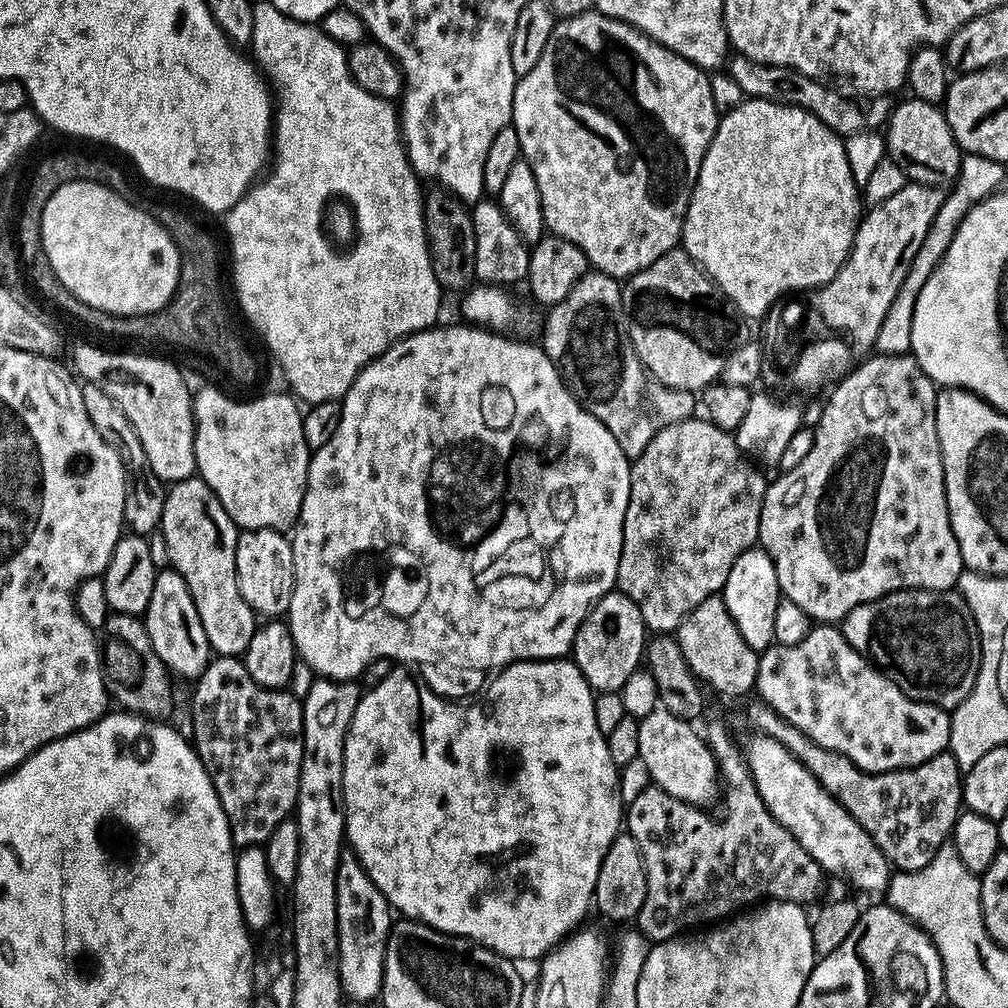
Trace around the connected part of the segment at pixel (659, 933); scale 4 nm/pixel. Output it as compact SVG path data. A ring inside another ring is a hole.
M724 724L710 725L706 739L722 777L722 804L724 800L726 807L736 808L736 817L715 820L704 813L707 811L703 807L682 802L655 786L642 790L638 798L626 804L626 832L634 838L634 842L638 842L646 870L646 902L642 902L642 910L637 914L634 924L649 942L670 940L689 930L723 921L765 898L788 900L801 906L808 906L811 900L821 899L820 887L826 880L825 873L795 840L794 834L780 825L763 804L741 745L732 741Z

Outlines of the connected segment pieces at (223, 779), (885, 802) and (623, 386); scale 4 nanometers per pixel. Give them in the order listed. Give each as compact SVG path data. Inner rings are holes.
M216 656L194 681L190 719L191 743L200 756L206 774L211 778L218 802L226 814L232 843L237 849L263 846L283 820L293 815L298 798L298 782L304 749L304 710L291 691L263 688L250 678L243 659L238 656Z
M755 703L748 708L753 729L772 736L799 757L825 790L836 797L842 807L862 825L866 834L870 834L870 838L874 838L893 869L902 872L922 870L922 866L938 854L940 847L949 843L964 798L962 770L951 751L942 751L918 766L900 768L897 772L863 772L854 766L854 762L850 762L850 758L837 752L825 752L767 704Z
M589 270L580 281L553 308L547 309L548 317L544 320L544 352L554 362L554 366L564 379L564 385L572 392L574 399L610 434L614 434L614 442L622 446L629 461L636 460L646 446L650 446L650 438L658 434L658 430L666 430L666 426L674 426L674 422L682 422L697 411L697 393L668 388L653 380L644 370L644 363L638 358L634 346L628 337L628 323L624 321L624 307L620 304L622 284L617 277L607 276L604 272Z

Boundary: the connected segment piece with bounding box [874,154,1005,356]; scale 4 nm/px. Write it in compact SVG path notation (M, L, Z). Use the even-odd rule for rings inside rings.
M971 154L963 157L960 175L956 177L954 187L951 189L953 192L949 191L945 195L942 206L938 208L938 214L934 214L934 222L930 230L926 230L926 238L922 238L922 246L918 246L918 254L914 254L914 262L898 294L894 302L890 302L890 310L880 327L880 337L876 339L874 345L877 353L885 356L902 356L911 349L910 330L914 327L914 306L918 302L918 294L922 294L922 286L926 286L930 274L934 274L934 270L942 262L950 242L954 242L954 234L958 234L958 226L964 221L972 206L988 199L1001 187L996 176L1002 175L1004 168L1005 165L998 160L986 160L982 156Z

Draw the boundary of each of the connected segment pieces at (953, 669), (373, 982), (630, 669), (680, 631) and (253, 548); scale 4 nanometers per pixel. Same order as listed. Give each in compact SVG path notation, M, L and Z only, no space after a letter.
M906 588L902 592L891 592L877 600L871 600L865 604L854 606L854 610L850 610L850 614L846 614L843 619L846 628L846 635L850 646L854 646L862 655L868 657L884 675L888 676L905 692L912 700L921 700L927 704L937 704L938 707L945 710L954 710L959 704L972 692L974 682L978 678L978 670L980 669L980 631L976 625L974 614L970 610L970 606L964 601L959 591L949 590L946 592L931 592L925 588Z
M351 850L341 851L338 862L338 946L340 947L340 987L352 1000L376 1000L384 977L384 955L394 912L388 900L374 886Z
M619 590L597 600L576 632L571 655L586 682L596 692L619 692L621 686L641 667L646 652L644 619L634 602Z
M723 595L698 602L676 627L674 635L690 670L703 685L710 684L724 696L744 696L755 689L760 653L746 646L746 638L742 638L738 626L734 626L734 618L730 618L730 610L726 610Z
M272 528L241 531L236 547L236 573L238 590L242 590L242 598L246 598L253 612L264 618L280 618L287 613L294 590L294 558L292 541L284 532Z

